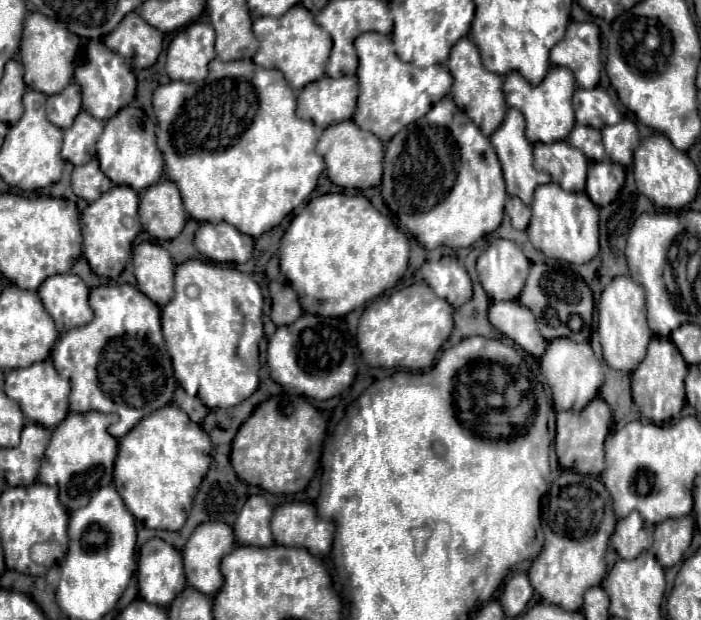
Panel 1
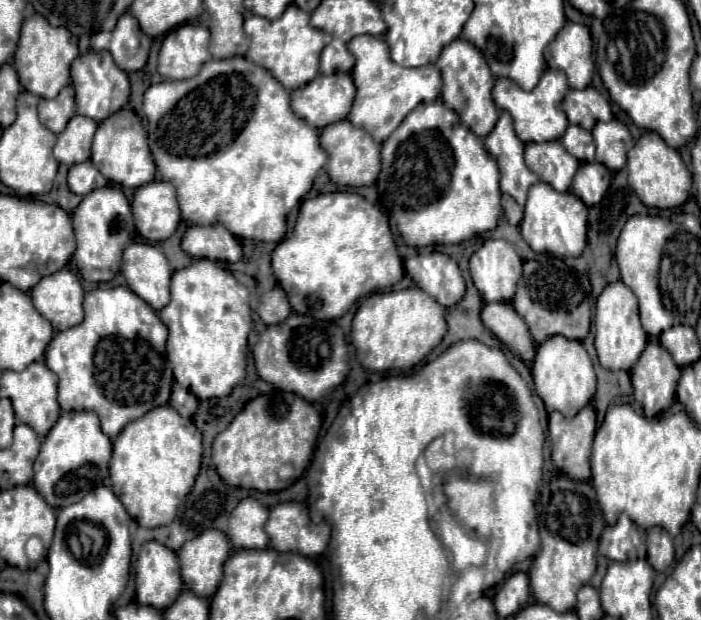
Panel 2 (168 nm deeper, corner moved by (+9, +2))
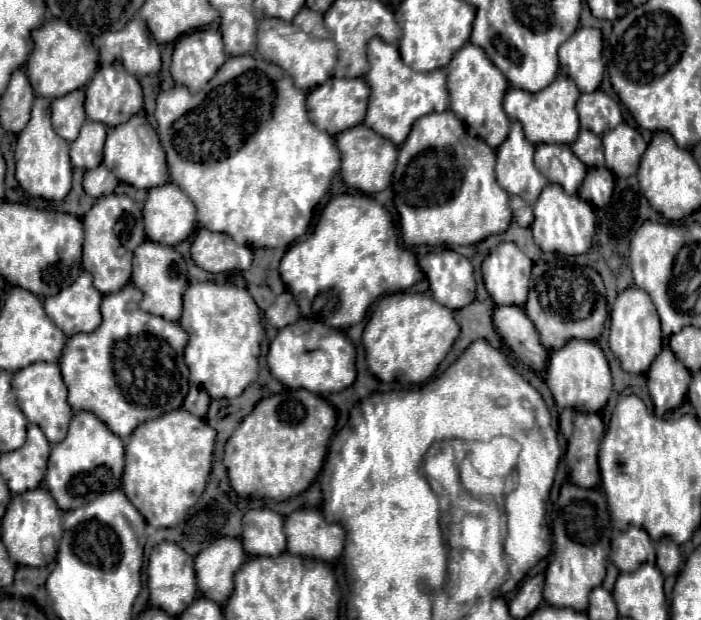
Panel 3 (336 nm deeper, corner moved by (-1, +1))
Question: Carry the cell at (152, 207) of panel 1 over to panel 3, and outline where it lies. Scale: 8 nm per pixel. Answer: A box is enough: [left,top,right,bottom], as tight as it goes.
[142,182,196,246]

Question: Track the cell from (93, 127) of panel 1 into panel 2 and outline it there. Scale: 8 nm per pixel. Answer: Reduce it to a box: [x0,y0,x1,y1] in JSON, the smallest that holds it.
[54,115,98,165]

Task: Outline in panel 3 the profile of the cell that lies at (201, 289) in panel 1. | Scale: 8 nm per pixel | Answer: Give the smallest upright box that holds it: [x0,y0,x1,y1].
[180,282,264,398]

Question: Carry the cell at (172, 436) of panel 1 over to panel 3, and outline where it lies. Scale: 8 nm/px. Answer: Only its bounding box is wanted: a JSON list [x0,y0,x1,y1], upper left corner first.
[122,408,216,526]

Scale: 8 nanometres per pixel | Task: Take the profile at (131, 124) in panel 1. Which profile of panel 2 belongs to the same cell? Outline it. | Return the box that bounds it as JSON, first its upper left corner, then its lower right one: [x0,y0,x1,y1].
[92,109,156,187]

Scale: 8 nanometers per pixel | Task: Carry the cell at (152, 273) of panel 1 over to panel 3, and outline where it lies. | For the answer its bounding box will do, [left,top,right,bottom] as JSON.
[132,240,188,322]

